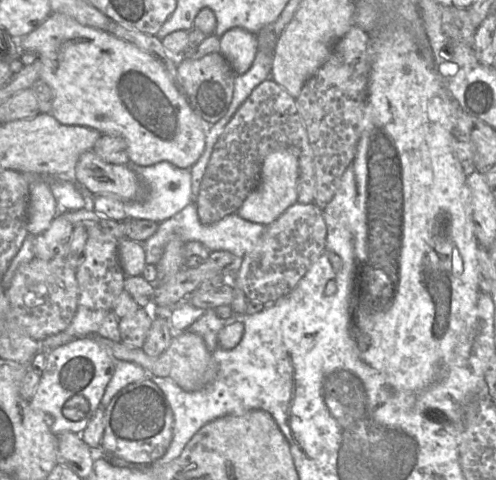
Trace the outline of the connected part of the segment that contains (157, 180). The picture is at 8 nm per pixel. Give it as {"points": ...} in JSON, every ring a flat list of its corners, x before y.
{"points":[[168,161,151,166,130,164,138,175,143,193,138,200,123,201,127,218,152,220,158,224,181,212,191,203,191,170,174,166]]}

